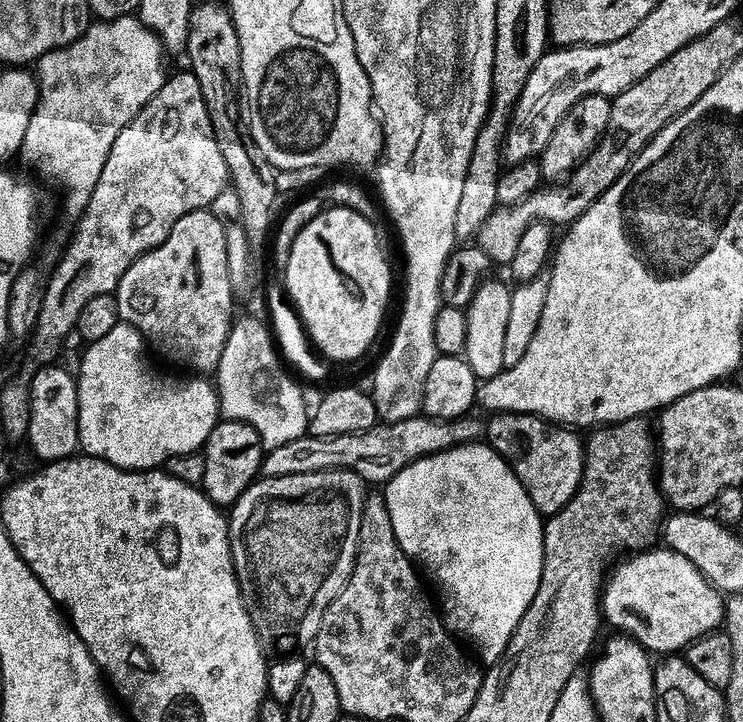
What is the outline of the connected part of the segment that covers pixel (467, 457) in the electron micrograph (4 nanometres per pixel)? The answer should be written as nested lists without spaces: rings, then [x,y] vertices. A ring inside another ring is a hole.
[[[487,443],[463,444],[461,448],[452,448],[448,452],[440,452],[438,455],[431,457],[430,464],[432,464],[432,468],[420,468],[424,466],[419,463],[406,466],[393,480],[389,480],[383,489],[382,495],[385,502],[388,503],[390,522],[394,522],[394,534],[398,538],[398,546],[402,546],[402,550],[412,561],[419,565],[425,573],[428,571],[440,583],[441,590],[445,592],[442,615],[445,624],[448,625],[448,631],[460,638],[465,636],[476,647],[477,653],[475,652],[475,655],[485,665],[499,664],[501,658],[506,654],[506,650],[510,646],[526,610],[530,610],[534,598],[539,593],[543,578],[542,570],[544,569],[544,529],[541,514],[530,502],[528,491],[524,489],[515,472],[510,469],[508,461],[501,459],[500,455]]]

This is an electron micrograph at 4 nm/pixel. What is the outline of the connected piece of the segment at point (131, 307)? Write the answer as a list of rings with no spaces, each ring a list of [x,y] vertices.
[[[208,210],[196,211],[179,220],[162,246],[146,253],[141,260],[134,262],[134,266],[130,266],[130,270],[126,270],[114,293],[121,321],[141,332],[151,351],[153,348],[161,352],[170,363],[189,368],[192,374],[212,374],[217,371],[234,323],[234,289],[232,271],[228,265],[230,245],[223,222],[211,214]]]

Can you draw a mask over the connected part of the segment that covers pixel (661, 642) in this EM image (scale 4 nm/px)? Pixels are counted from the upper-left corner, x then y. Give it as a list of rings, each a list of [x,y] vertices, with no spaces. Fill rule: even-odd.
[[[649,550],[625,559],[628,561],[618,565],[616,573],[607,577],[602,589],[602,616],[620,631],[617,633],[628,638],[634,637],[649,653],[680,654],[695,640],[709,636],[725,623],[726,600],[720,589],[715,588],[689,560],[682,558],[682,554],[671,550],[656,551]]]

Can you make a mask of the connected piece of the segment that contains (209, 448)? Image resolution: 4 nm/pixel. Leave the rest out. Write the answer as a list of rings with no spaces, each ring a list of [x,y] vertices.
[[[221,419],[204,443],[202,455],[206,462],[206,478],[202,490],[222,510],[231,509],[244,491],[261,475],[266,451],[253,425]]]

